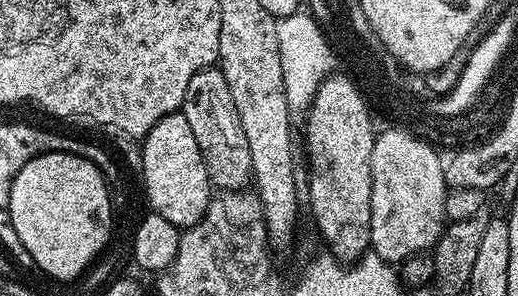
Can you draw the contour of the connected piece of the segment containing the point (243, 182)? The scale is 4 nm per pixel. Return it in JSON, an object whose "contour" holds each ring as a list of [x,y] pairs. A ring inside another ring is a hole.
{"contour":[[[219,68],[202,69],[189,79],[181,111],[197,138],[197,147],[201,147],[201,159],[205,159],[205,171],[212,186],[219,191],[246,190],[253,181],[253,158],[249,142],[245,140],[245,130],[241,127],[241,118],[237,116],[237,103],[233,103],[229,83],[225,83],[225,75]]]}

